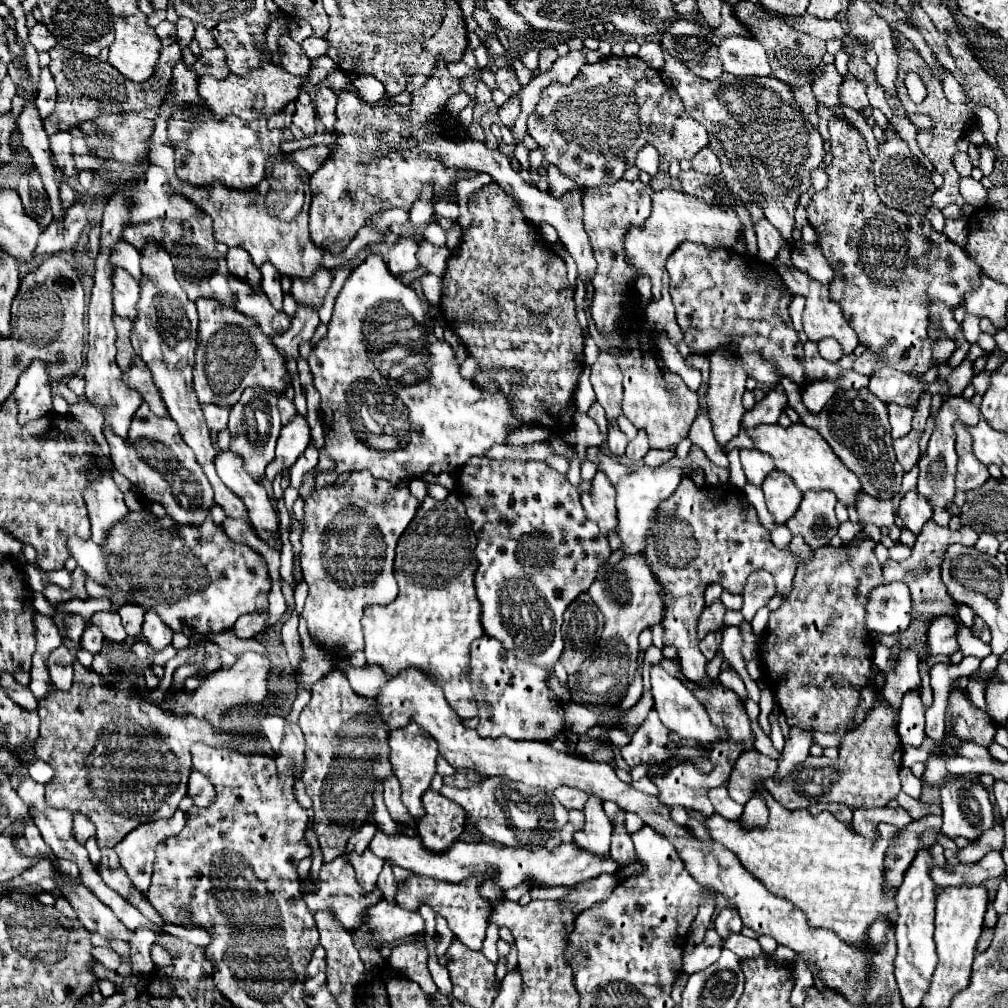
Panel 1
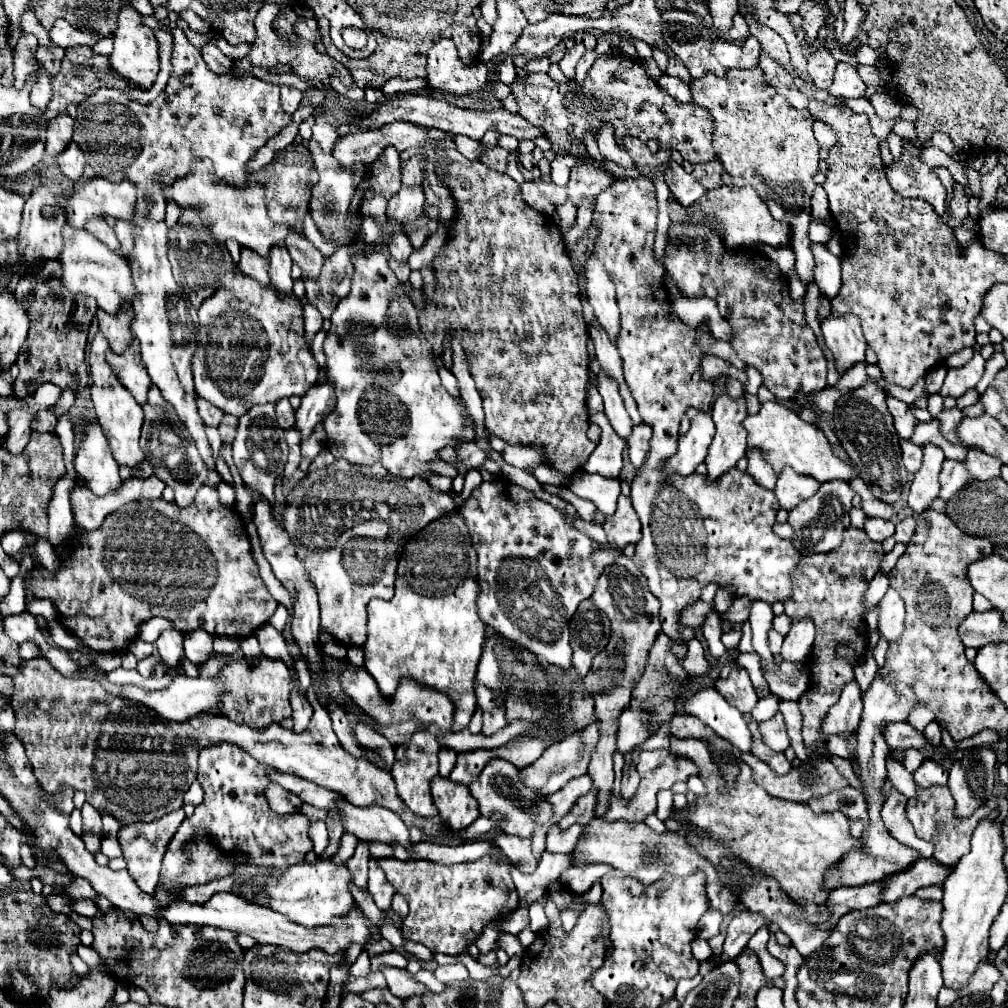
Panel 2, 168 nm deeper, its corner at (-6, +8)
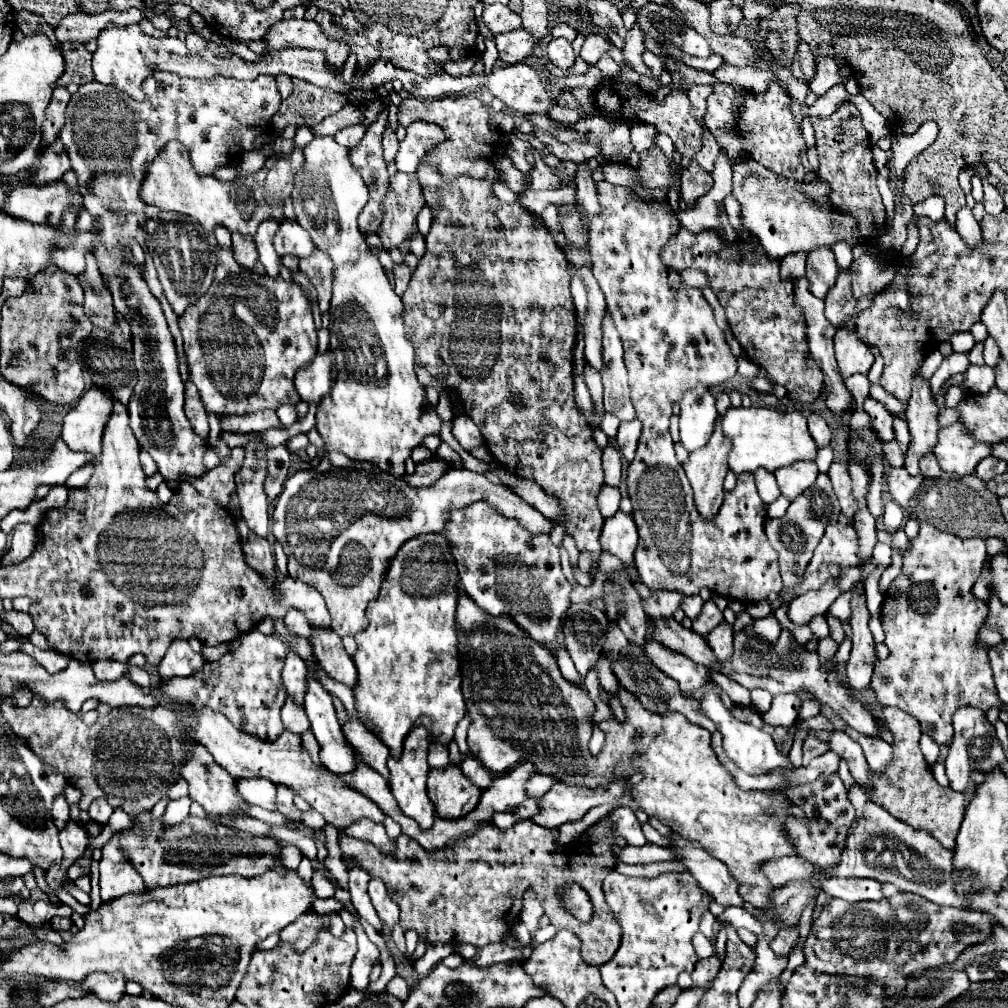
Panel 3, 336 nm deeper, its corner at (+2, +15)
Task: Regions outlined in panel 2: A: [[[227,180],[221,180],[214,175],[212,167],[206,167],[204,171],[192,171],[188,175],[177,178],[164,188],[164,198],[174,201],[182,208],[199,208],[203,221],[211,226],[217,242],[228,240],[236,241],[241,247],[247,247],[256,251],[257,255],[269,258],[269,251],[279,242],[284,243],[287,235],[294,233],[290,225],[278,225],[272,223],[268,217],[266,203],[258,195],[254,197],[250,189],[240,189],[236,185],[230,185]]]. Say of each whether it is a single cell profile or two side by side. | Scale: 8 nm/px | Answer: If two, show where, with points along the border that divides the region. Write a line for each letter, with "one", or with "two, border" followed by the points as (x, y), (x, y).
A: one

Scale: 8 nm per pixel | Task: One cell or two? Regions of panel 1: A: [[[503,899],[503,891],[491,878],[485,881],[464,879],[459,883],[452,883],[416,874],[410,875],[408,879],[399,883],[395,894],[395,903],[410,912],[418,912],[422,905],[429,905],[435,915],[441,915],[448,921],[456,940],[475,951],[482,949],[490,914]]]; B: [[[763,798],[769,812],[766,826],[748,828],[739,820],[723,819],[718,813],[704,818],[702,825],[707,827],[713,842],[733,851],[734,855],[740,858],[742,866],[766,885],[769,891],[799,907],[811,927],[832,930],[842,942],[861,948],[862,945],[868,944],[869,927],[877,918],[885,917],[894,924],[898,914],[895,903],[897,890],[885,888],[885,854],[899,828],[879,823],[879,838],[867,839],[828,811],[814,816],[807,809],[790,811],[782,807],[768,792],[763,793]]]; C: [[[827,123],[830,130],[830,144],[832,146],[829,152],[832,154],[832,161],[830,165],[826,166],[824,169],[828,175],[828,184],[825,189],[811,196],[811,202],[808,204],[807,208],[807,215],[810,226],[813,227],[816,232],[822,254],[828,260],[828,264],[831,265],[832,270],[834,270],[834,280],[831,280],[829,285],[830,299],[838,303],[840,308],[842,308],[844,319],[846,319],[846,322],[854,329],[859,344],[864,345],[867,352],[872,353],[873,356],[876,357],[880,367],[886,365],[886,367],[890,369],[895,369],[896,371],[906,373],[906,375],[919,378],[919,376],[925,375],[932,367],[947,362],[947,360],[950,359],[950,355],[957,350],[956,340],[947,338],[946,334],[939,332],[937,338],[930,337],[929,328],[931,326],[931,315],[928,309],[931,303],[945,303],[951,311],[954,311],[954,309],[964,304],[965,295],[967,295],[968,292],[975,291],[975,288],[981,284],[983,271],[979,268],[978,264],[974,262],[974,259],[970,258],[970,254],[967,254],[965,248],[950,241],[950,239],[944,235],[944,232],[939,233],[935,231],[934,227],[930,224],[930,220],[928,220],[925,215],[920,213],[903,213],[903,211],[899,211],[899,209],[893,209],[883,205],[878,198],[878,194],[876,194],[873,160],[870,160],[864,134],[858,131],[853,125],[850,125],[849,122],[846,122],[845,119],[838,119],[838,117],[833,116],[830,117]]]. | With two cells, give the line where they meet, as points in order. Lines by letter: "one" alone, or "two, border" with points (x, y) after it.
A: two, border (484, 881), (477, 890), (492, 908)
B: one
C: one

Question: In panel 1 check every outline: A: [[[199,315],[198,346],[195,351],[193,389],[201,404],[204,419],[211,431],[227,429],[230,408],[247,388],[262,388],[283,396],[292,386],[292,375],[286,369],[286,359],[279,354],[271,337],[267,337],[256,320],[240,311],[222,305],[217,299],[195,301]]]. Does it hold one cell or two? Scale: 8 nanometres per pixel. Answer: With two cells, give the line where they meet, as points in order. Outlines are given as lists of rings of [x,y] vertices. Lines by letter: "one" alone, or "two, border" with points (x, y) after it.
A: two, border (201, 404), (213, 403), (223, 406), (228, 410)

